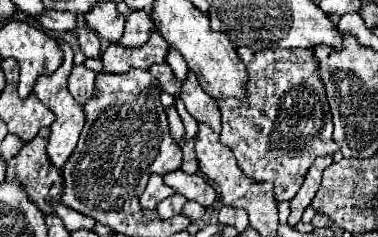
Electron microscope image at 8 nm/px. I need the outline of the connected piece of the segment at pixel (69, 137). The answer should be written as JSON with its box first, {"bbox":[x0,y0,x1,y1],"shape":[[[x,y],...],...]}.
{"bbox":[34,39,86,167],"shape":[[[56,39],[62,53],[64,53],[64,59],[62,59],[62,65],[52,73],[52,75],[40,75],[38,81],[36,81],[36,87],[34,87],[34,93],[36,97],[48,107],[54,111],[56,115],[56,121],[52,123],[52,135],[48,139],[48,157],[54,165],[62,167],[66,163],[66,159],[72,155],[76,143],[78,143],[78,137],[82,133],[82,127],[86,123],[86,115],[84,115],[84,109],[80,103],[74,101],[74,97],[70,95],[68,91],[68,75],[70,75],[70,69],[72,69],[72,57],[74,57],[74,51],[70,47],[70,43],[66,43],[64,39]]]}

